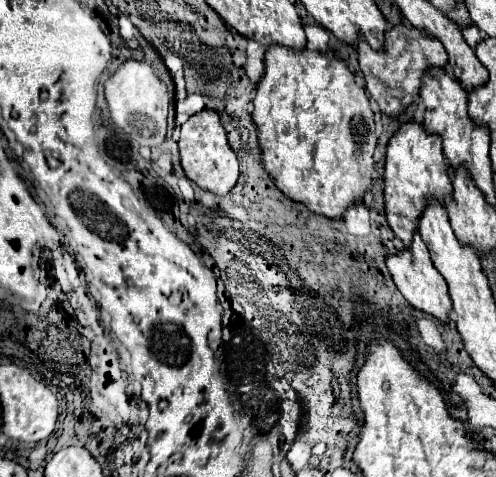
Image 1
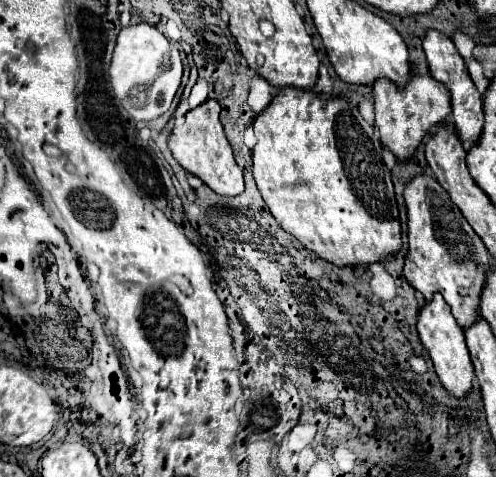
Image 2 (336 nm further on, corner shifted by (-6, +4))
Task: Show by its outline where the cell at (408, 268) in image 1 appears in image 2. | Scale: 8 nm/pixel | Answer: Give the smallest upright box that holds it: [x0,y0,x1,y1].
[418,296,474,398]

